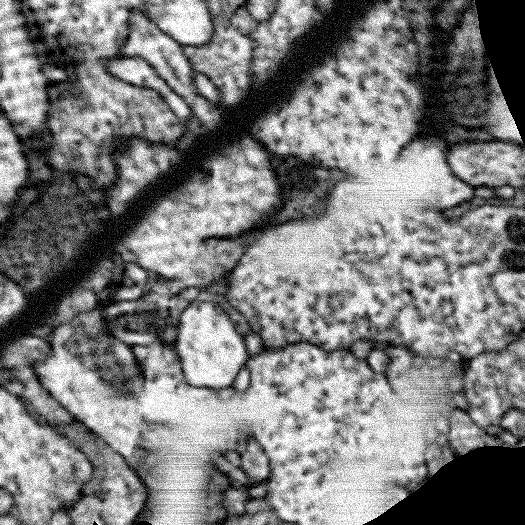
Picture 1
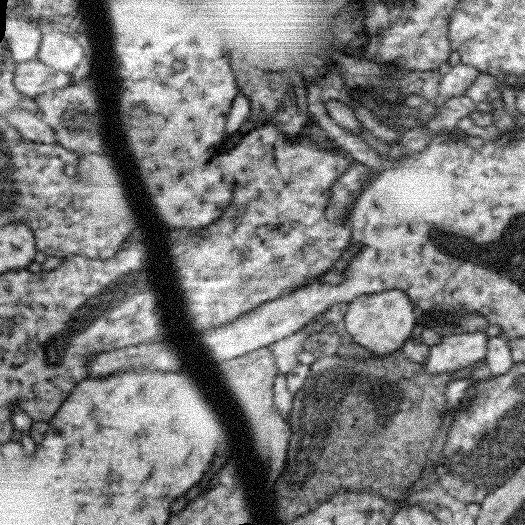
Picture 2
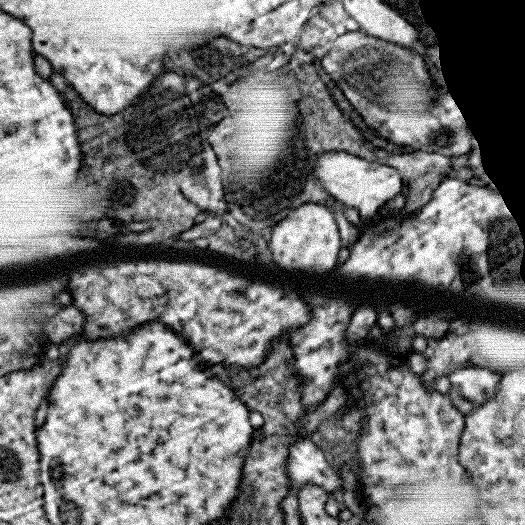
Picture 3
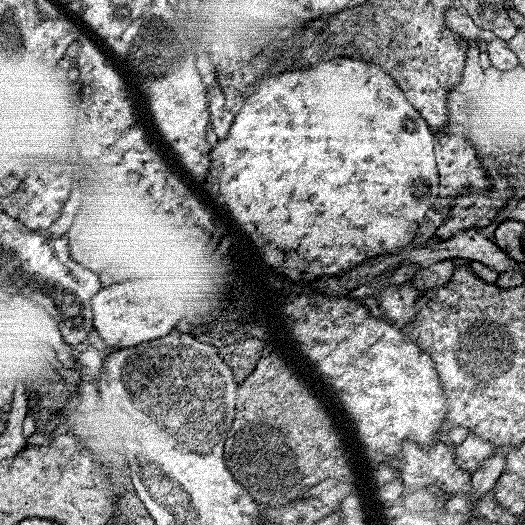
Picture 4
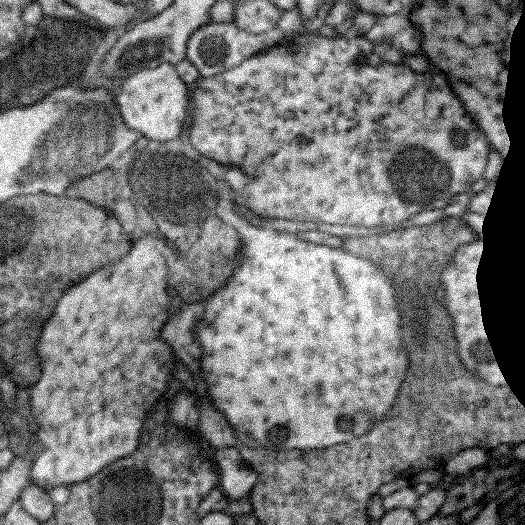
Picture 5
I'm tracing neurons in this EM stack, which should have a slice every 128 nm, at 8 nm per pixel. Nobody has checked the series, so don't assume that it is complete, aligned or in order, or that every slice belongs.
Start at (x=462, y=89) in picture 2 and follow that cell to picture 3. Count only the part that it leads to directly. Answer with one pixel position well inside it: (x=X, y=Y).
(x=476, y=385)

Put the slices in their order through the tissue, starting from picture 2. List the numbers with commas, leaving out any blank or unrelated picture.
2, 3, 1, 4, 5

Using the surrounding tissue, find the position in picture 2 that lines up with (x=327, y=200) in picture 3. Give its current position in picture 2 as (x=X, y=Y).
(x=406, y=355)

